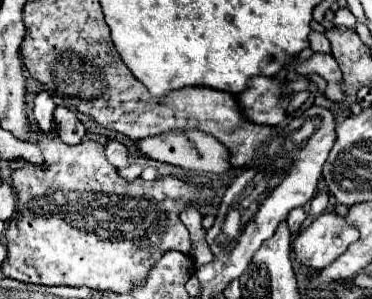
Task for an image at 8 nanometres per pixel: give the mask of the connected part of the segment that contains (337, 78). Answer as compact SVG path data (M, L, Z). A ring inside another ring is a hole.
M312 53L310 59L300 61L294 67L296 73L300 75L320 75L322 79L326 79L326 89L324 89L324 97L330 101L340 101L344 97L344 93L340 91L340 81L342 81L342 72L331 53Z

